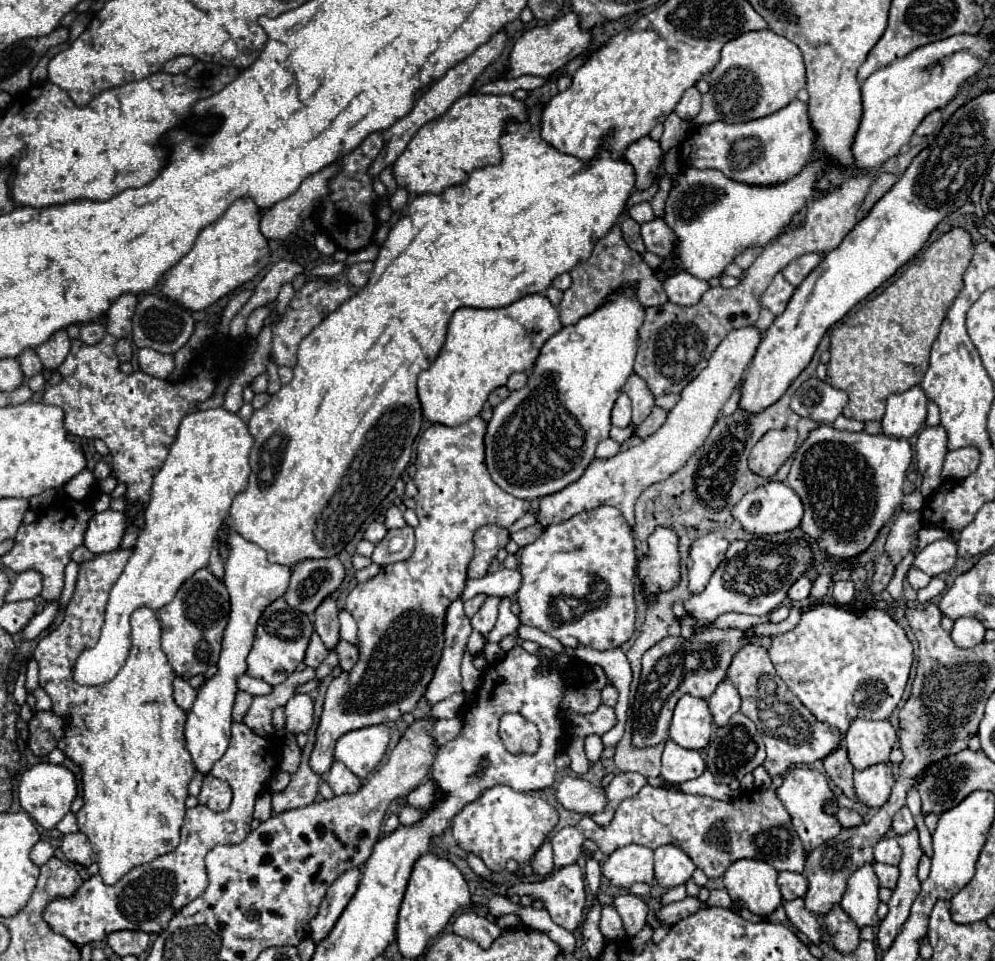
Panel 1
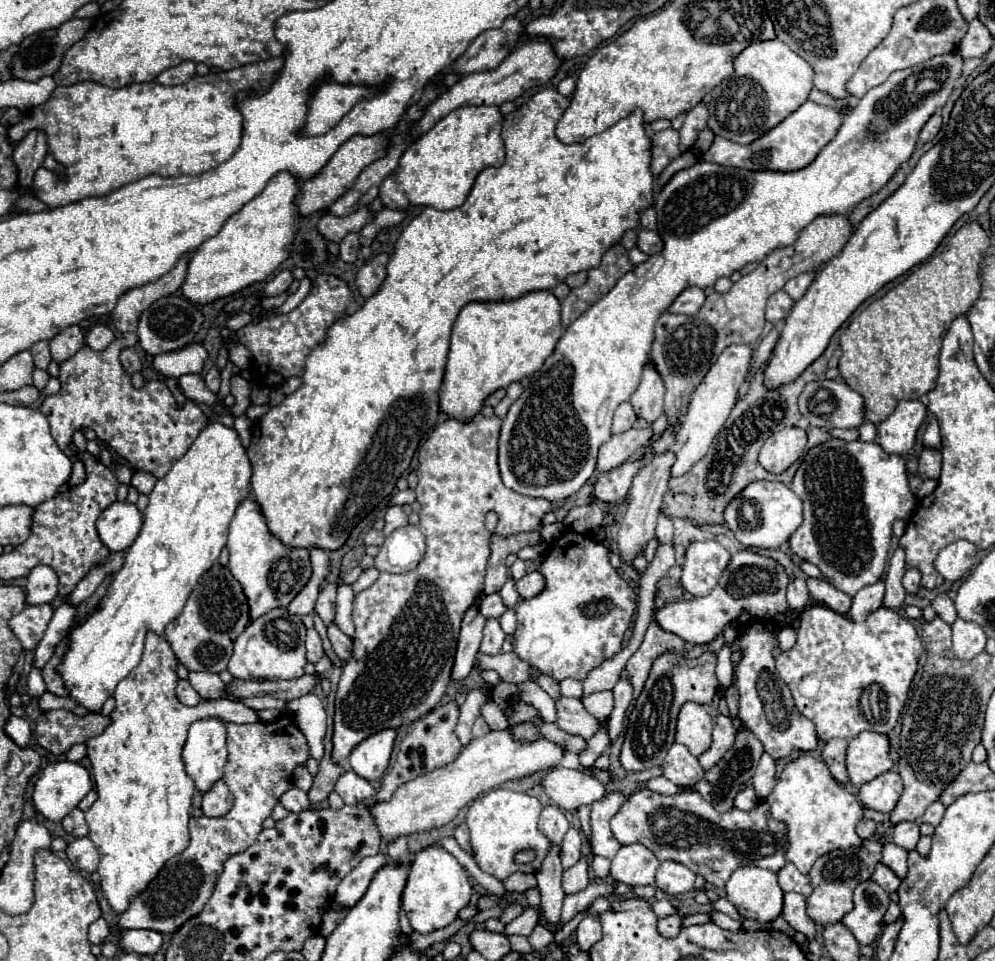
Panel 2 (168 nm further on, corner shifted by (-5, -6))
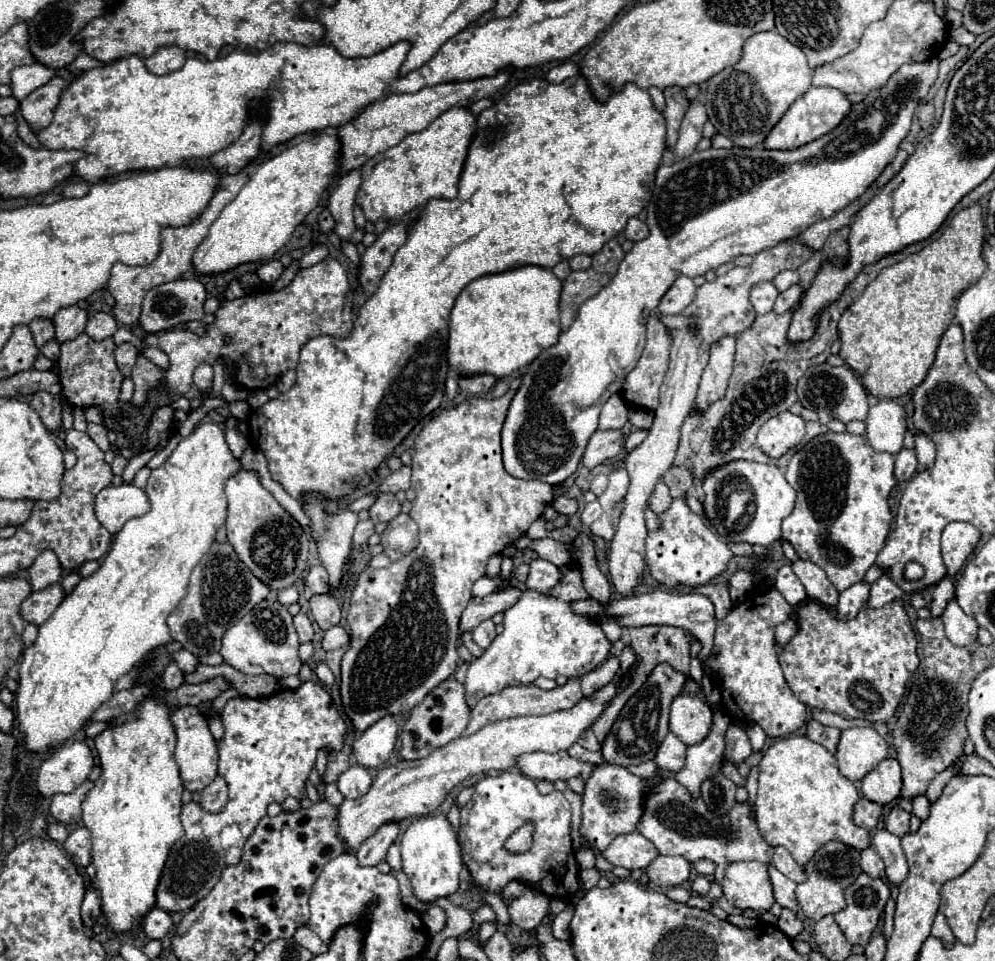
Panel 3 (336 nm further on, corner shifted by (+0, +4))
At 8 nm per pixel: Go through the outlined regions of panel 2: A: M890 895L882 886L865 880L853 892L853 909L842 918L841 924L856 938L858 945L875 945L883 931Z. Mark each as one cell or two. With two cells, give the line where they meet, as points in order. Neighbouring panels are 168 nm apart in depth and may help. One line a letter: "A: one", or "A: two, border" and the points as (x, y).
A: one

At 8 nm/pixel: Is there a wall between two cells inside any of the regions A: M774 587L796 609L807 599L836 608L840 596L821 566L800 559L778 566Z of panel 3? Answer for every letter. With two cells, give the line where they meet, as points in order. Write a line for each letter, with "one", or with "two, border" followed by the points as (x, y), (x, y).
A: two, border (791, 563), (790, 567), (804, 587), (808, 598)

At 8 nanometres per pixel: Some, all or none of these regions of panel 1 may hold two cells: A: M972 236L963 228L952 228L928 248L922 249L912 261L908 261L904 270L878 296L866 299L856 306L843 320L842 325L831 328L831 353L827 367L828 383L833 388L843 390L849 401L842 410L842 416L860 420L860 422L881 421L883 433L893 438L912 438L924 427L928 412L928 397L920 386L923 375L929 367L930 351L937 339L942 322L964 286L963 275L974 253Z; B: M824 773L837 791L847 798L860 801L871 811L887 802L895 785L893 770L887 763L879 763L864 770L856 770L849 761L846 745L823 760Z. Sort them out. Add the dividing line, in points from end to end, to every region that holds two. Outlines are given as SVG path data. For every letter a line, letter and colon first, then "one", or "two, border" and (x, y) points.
A: two, border (919, 385), (913, 385), (905, 391), (890, 395), (885, 401), (885, 411), (881, 420)
B: two, border (854, 769), (852, 774), (853, 789), (858, 800)

